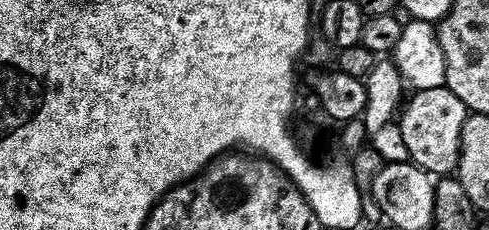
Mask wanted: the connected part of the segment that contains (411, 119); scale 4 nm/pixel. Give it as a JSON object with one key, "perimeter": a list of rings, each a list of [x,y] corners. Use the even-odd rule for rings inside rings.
{"perimeter":[[[446,86],[414,91],[400,111],[397,123],[410,161],[435,176],[452,173],[459,164],[461,128],[468,109]]]}

